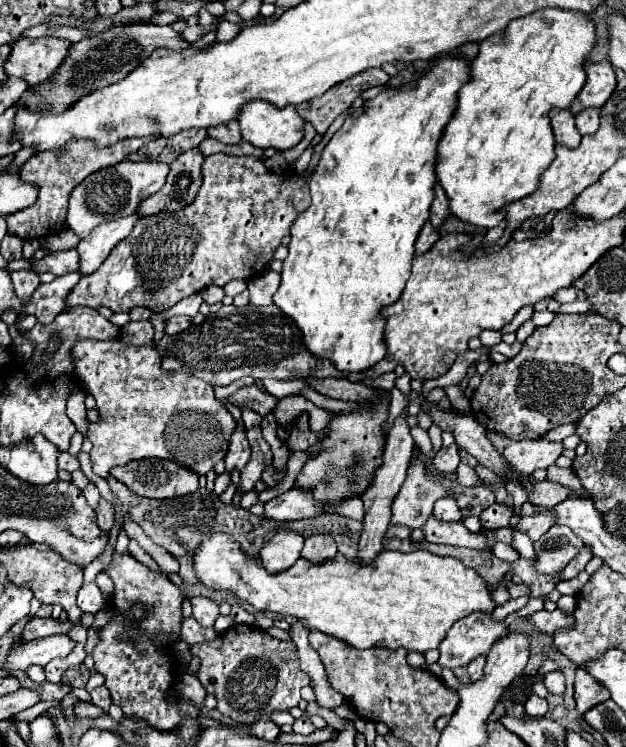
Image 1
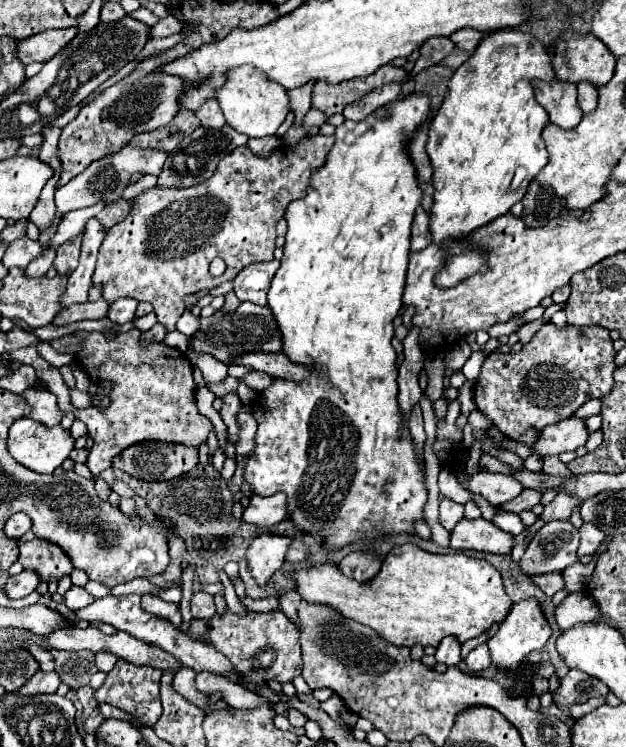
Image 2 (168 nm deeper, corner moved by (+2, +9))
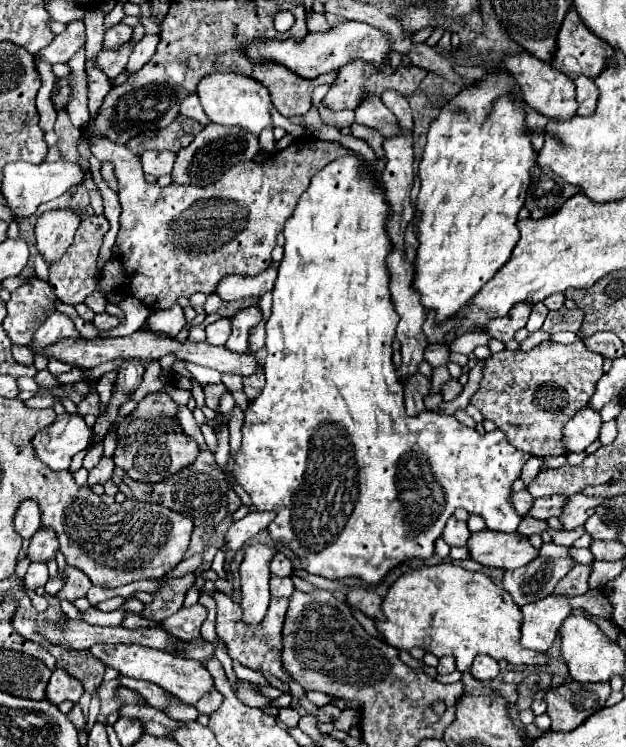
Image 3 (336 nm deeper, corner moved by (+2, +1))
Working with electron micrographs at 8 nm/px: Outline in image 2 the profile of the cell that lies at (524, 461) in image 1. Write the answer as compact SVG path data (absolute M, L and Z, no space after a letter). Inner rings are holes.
M572 416L566 418L558 424L552 424L542 430L540 438L534 444L534 454L536 456L552 456L552 454L562 454L562 452L574 452L580 446L586 444L588 440L588 428L586 420Z

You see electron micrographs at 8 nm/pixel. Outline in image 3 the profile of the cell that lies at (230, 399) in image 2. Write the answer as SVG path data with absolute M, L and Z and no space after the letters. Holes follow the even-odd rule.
M210 384L210 386L206 386L206 388L204 388L206 406L212 408L212 410L216 410L224 392L226 392L226 386L224 386L224 384Z

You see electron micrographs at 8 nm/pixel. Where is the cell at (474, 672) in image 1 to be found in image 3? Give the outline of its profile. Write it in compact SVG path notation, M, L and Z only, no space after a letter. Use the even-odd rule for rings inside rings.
M476 656L474 664L470 668L470 674L476 680L492 680L498 676L498 662L492 656Z

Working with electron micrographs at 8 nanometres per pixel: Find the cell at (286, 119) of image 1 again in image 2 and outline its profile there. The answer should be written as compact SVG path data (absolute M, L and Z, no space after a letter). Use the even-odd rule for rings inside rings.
M238 66L236 70L230 70L224 86L220 86L220 90L216 90L216 102L222 108L226 122L234 130L238 130L250 138L274 136L278 126L284 122L284 118L290 110L288 94L286 94L284 86L264 78L264 74L260 74L260 70L256 70L254 66Z

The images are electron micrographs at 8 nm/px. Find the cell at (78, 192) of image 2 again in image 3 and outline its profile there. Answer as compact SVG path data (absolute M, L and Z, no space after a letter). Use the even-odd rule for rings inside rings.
M144 152L144 172L152 176L170 174L174 158L174 152Z

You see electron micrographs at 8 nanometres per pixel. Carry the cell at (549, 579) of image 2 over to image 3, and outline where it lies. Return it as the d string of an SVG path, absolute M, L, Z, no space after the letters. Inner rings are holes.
M576 564L570 574L566 574L558 586L554 588L554 596L566 596L566 598L572 598L572 596L578 596L578 594L584 594L588 590L588 576L590 576L590 566L582 566L582 564Z

